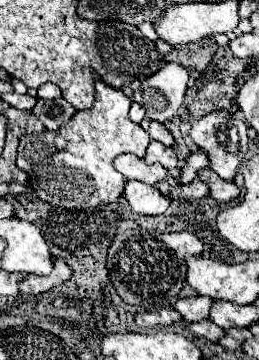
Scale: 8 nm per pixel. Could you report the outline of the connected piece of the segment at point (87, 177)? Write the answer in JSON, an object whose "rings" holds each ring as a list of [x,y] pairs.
{"rings":[[[96,81],[96,103],[92,109],[78,111],[58,131],[22,135],[16,165],[28,173],[26,185],[46,203],[64,209],[96,209],[116,203],[122,197],[126,177],[122,177],[112,161],[120,153],[144,157],[150,137],[128,119],[130,99],[120,91]]]}

